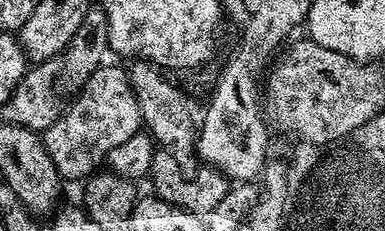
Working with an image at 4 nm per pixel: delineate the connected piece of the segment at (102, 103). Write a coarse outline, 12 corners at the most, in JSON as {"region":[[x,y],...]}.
{"region":[[110,63],[45,130],[51,163],[81,183],[142,132],[137,96]]}

